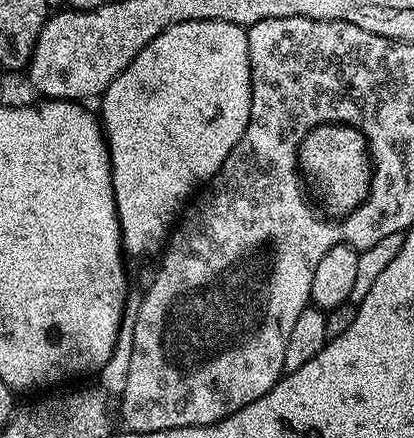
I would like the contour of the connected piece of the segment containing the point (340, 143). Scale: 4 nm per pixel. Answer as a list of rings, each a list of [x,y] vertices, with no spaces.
[[[329,124],[312,130],[300,145],[298,164],[320,188],[327,208],[335,217],[353,212],[368,196],[372,184],[371,154],[363,134],[352,126]]]

